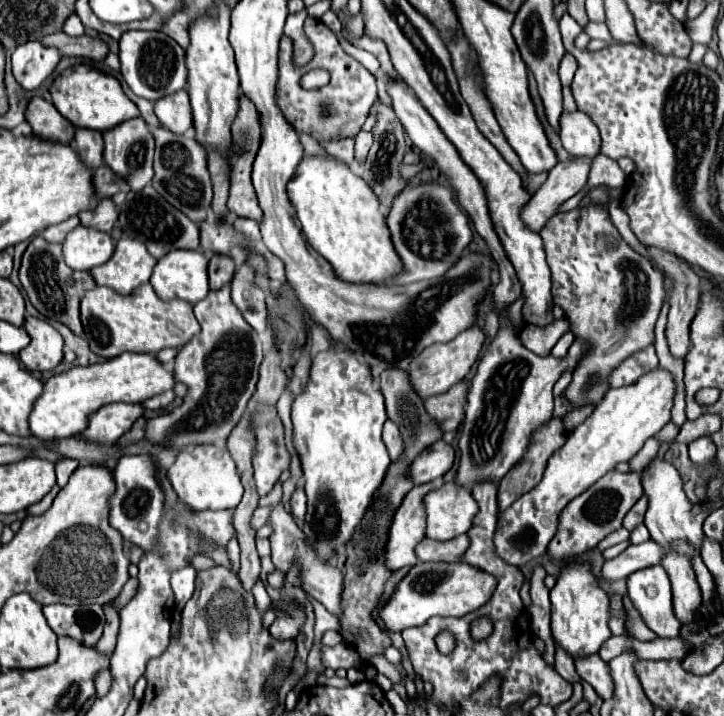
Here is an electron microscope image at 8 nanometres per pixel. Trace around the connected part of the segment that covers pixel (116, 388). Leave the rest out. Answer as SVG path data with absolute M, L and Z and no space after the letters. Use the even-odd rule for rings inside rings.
M124 352L112 360L92 366L74 366L62 374L54 374L44 382L42 396L34 402L28 418L32 436L42 440L60 440L80 434L86 428L86 418L112 402L138 404L174 386L174 376L154 356L140 352Z

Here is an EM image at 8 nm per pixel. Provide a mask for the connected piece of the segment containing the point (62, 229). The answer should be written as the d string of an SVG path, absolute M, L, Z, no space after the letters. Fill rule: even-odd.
M72 216L72 218L68 218L68 220L64 220L62 224L54 224L54 226L46 228L46 230L42 232L42 236L44 236L48 242L64 242L66 234L68 234L70 230L74 230L78 224L80 224L80 218L78 218L78 216Z

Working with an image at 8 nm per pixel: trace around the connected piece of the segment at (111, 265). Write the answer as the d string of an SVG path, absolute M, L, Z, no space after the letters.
M120 238L116 244L114 256L102 264L92 268L92 276L98 286L114 288L120 294L132 294L134 288L148 282L152 270L156 266L156 258L148 254L146 246L136 238Z

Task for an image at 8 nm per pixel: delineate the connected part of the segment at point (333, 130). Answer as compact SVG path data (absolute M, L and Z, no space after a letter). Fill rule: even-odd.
M306 18L304 32L306 32L306 38L310 40L310 44L314 46L314 58L308 64L298 66L292 56L294 54L292 40L288 36L282 36L280 62L278 62L280 78L278 78L278 86L276 86L276 102L296 132L310 132L316 140L356 136L360 132L360 126L364 124L372 104L378 98L374 76L360 62L356 62L352 56L348 56L340 48L334 32L330 28L326 28L320 20ZM312 68L326 68L332 76L330 84L320 90L302 90L298 78L306 70L312 70Z

